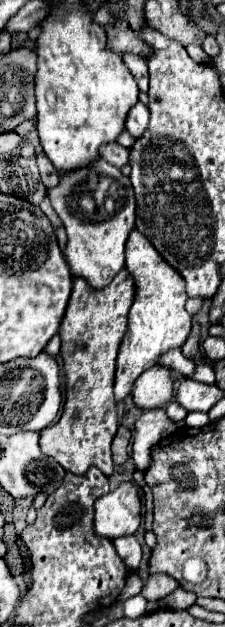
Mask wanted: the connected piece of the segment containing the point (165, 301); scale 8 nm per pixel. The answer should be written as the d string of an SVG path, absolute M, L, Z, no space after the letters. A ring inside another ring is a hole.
M136 230L130 232L126 240L126 270L134 278L136 296L128 312L128 330L120 344L118 362L116 362L116 384L114 384L116 400L122 400L124 396L130 394L134 380L144 370L152 368L162 352L170 348L180 348L186 342L192 328L190 315L194 316L198 313L204 301L201 298L188 299L184 280L180 278L180 274L172 270L172 266Z

